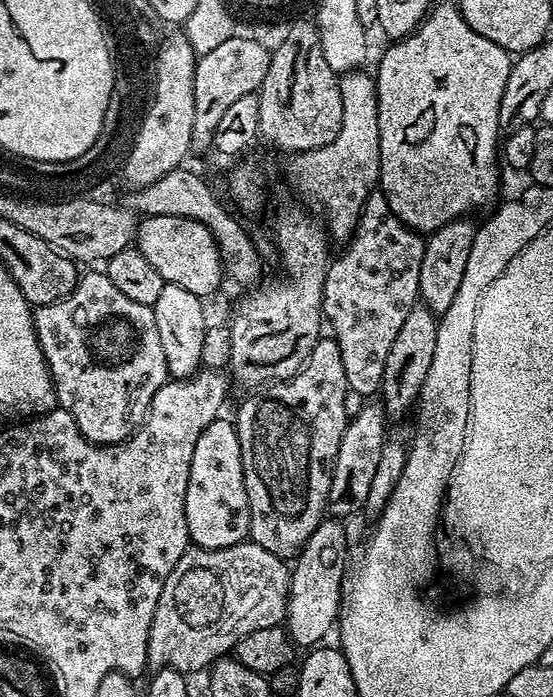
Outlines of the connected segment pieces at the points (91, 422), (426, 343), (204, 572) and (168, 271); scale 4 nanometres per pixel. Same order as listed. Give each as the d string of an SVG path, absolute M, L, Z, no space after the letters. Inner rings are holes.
M96 270L85 271L79 277L69 296L55 301L53 304L37 307L32 321L36 327L36 337L40 343L40 349L48 363L48 372L52 376L52 385L56 391L57 405L71 414L78 426L78 430L90 443L120 444L132 435L134 426L139 425L144 417L147 416L148 408L152 405L154 394L158 394L158 390L161 386L168 383L170 377L168 375L168 367L166 366L166 354L163 353L162 342L158 338L158 326L154 323L154 310L152 306L150 304L143 304L142 302L133 302L130 298L126 298L126 294L122 294L122 290L118 290L118 286L114 286L114 282L110 282L107 271L92 271Z
M418 302L414 310L410 310L410 315L406 317L406 322L398 329L398 335L390 345L390 354L386 357L386 370L382 370L379 395L382 397L385 413L393 421L402 419L408 411L411 413L420 399L426 374L430 374L430 362L434 362L434 346L438 342L437 323L437 313L431 312L423 303Z
M251 542L226 546L222 550L189 547L182 558L178 558L178 566L170 570L170 578L166 578L166 586L162 586L158 606L154 606L154 622L150 622L148 639L149 665L153 669L173 668L185 674L211 669L213 662L227 657L236 643L246 638L246 634L285 623L291 581L289 565L281 557Z
M144 216L139 221L134 244L146 256L150 266L154 266L154 270L158 270L158 274L162 274L165 284L182 286L195 296L208 298L211 292L219 290L220 279L222 281L225 279L226 273L224 264L220 260L218 246L214 242L210 230L206 226L202 226L202 222L194 222L190 218L181 216Z

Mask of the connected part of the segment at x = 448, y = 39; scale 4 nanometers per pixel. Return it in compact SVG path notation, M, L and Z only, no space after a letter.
M437 3L424 17L424 21L402 40L389 43L388 49L380 56L380 65L374 71L376 89L378 90L378 130L380 131L380 182L379 191L383 192L386 202L390 202L390 210L400 221L421 234L431 234L451 220L467 217L475 208L484 208L496 196L496 187L500 184L500 176L496 173L498 164L498 145L502 140L498 114L502 106L502 94L506 90L506 78L510 78L513 57L502 46L494 46L490 38L482 38L470 26L466 26L466 18L457 10L455 3Z

